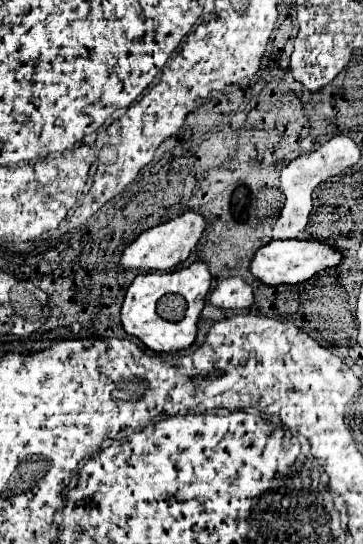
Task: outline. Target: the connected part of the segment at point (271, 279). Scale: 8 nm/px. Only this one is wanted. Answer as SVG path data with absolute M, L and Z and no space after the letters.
M271 240L267 246L259 248L251 260L251 272L267 286L279 286L279 284L301 284L309 278L321 274L327 268L339 266L343 260L343 254L317 240Z

